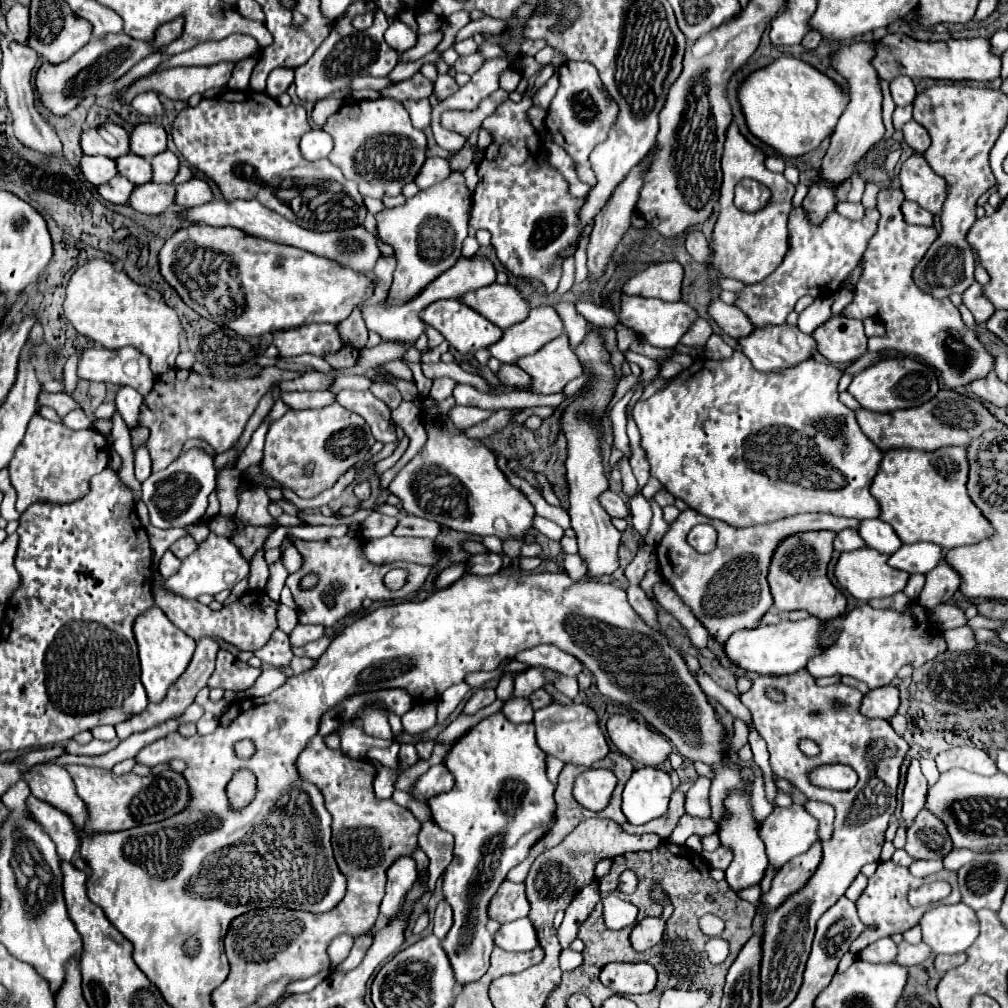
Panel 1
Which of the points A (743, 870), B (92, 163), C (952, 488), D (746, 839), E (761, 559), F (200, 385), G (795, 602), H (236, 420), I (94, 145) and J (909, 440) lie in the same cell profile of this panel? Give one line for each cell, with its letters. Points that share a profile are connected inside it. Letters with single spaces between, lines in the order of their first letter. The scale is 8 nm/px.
A D
B
C
E
F H
G
I
J

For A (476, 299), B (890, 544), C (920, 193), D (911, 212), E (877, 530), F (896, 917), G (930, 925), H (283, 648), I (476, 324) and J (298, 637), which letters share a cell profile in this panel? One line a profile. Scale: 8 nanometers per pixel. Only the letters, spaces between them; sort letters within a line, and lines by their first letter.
A
B E
C
D
F
G
H
I
J

